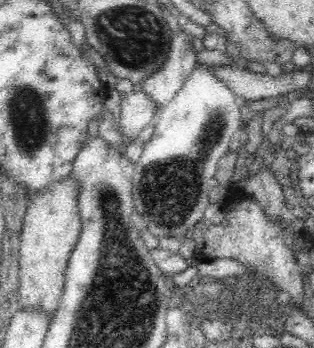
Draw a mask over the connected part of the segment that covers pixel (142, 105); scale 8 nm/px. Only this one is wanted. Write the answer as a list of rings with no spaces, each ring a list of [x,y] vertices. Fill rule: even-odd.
[[[126,92],[122,97],[118,133],[128,141],[138,138],[138,134],[155,120],[157,106],[144,92]]]

